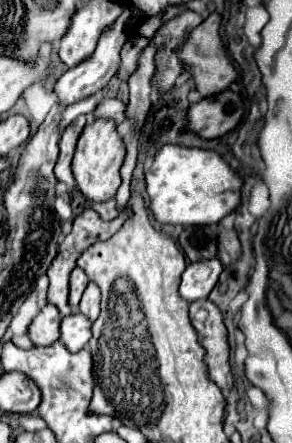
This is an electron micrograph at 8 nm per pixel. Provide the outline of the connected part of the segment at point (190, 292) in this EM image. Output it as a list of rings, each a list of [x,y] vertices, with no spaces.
[[[218,259],[190,263],[182,273],[182,283],[178,289],[180,297],[190,303],[206,299],[214,289],[220,273],[222,273],[222,263]]]

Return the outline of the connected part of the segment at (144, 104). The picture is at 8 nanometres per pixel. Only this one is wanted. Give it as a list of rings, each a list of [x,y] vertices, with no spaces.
[[[154,43],[146,47],[140,59],[138,71],[128,81],[130,85],[130,103],[126,105],[126,119],[132,119],[136,123],[136,129],[144,125],[146,113],[150,109],[150,77],[154,75]]]

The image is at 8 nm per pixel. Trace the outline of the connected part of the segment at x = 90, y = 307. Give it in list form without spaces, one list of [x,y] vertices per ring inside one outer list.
[[[90,283],[80,299],[80,307],[78,311],[82,315],[86,315],[90,321],[96,321],[98,313],[100,313],[100,289],[96,287],[96,283]]]

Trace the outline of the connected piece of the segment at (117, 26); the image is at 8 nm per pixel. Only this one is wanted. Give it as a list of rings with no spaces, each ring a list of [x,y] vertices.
[[[130,1],[124,3],[122,7],[124,7],[124,11],[122,11],[122,15],[112,23],[112,29],[108,29],[106,33],[102,33],[94,55],[92,55],[90,59],[86,59],[84,63],[80,63],[80,65],[68,69],[68,71],[56,81],[54,93],[58,95],[58,103],[60,103],[60,105],[68,107],[68,105],[78,103],[78,101],[82,101],[82,99],[86,99],[86,97],[96,95],[96,93],[114,77],[114,73],[116,73],[116,69],[118,69],[118,63],[120,63],[120,49],[122,49],[122,45],[124,45],[126,39],[128,39],[130,27],[136,25],[136,21],[138,21],[138,17],[140,17],[140,11],[138,11]]]

